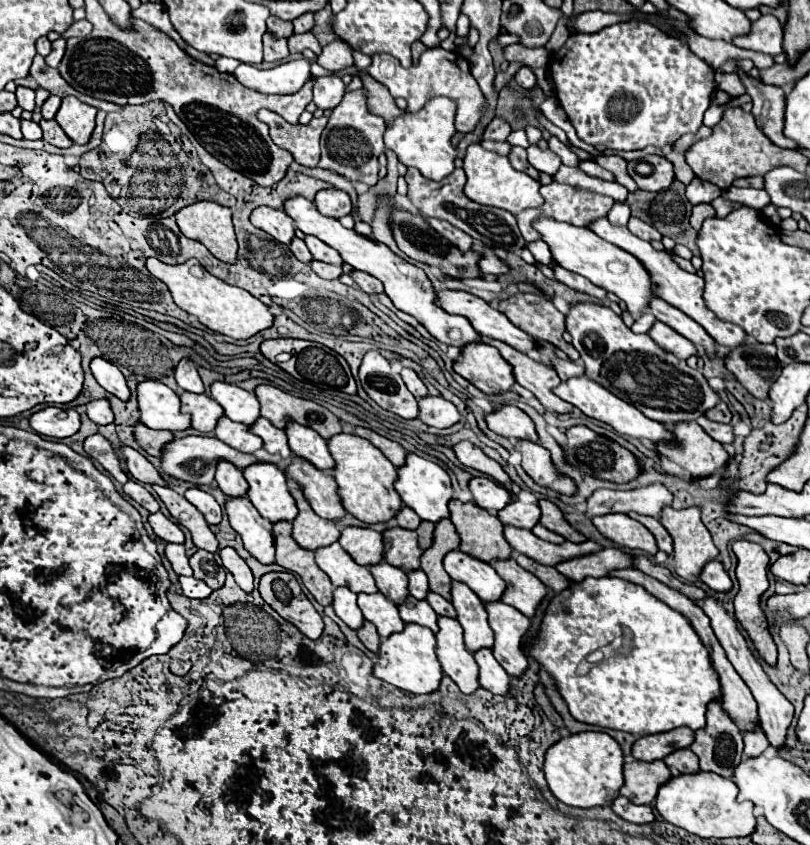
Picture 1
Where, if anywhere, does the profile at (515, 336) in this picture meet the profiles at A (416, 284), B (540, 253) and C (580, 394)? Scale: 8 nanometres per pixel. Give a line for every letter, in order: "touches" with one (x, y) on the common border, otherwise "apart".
A: touches (456, 314)
B: apart
C: apart

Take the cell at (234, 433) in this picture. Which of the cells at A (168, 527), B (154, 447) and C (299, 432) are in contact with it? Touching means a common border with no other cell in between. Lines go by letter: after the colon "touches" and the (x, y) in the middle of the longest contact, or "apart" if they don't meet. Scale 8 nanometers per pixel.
A: apart
B: apart
C: apart

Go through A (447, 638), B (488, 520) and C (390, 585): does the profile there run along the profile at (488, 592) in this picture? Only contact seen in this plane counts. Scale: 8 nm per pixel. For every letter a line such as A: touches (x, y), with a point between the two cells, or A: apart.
A: apart
B: touches (474, 557)
C: apart

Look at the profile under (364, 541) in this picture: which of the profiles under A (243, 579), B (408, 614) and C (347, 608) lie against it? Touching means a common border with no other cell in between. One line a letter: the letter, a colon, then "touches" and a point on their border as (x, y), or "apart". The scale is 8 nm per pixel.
A: apart
B: apart
C: apart

